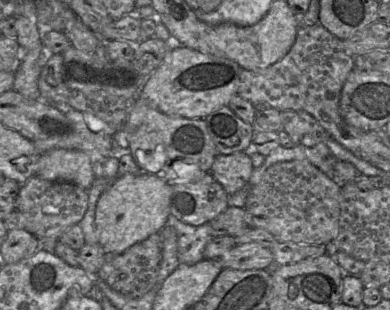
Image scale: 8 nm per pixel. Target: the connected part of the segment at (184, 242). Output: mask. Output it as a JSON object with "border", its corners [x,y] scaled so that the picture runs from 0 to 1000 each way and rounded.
{"border":[[[436,690],[426,726],[438,729],[451,748],[459,848],[492,855],[526,835],[523,800],[546,768],[538,723],[485,726]]]}

